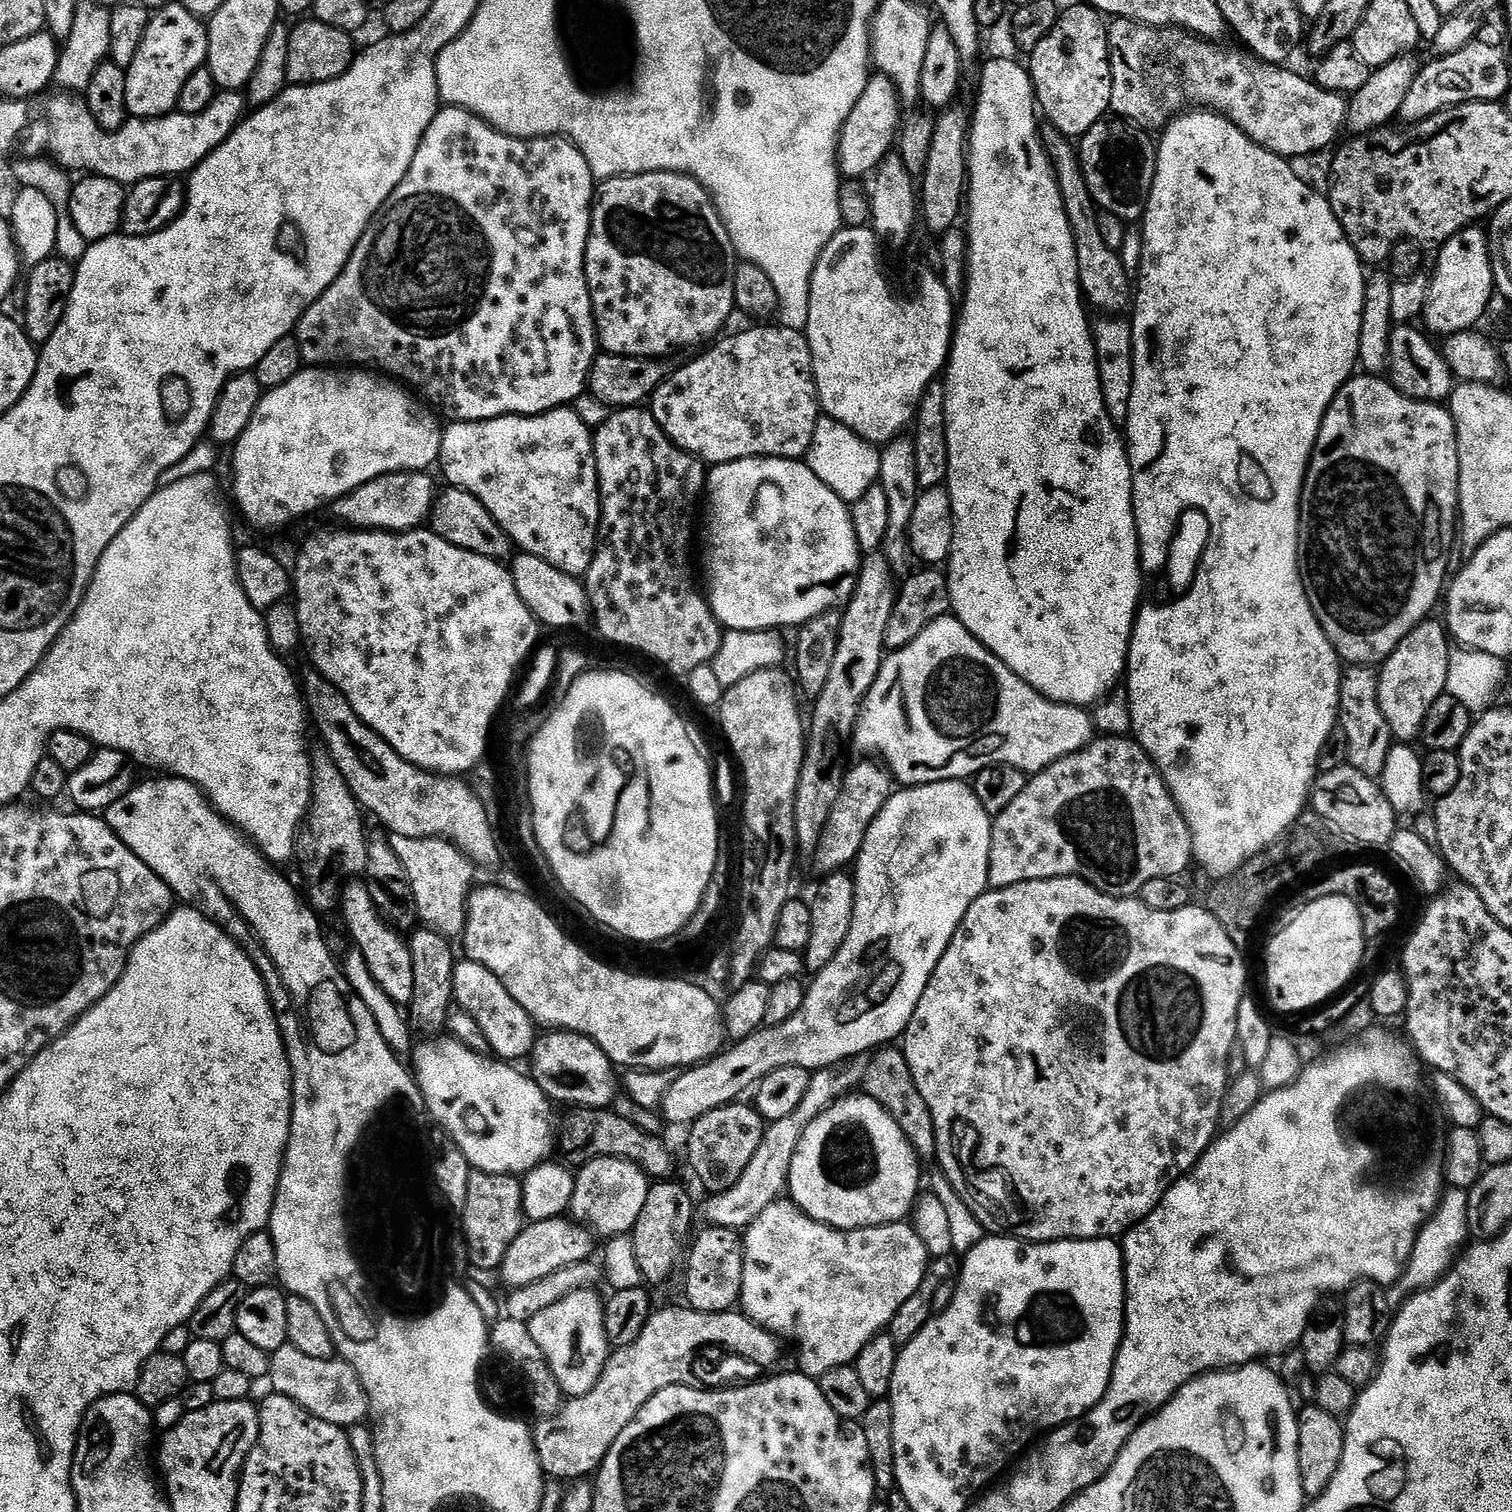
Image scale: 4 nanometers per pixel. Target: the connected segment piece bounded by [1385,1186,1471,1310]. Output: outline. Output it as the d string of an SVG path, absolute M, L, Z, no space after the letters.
M1452 1186L1441 1195L1437 1209L1417 1233L1412 1255L1399 1280L1385 1291L1389 1309L1399 1309L1409 1296L1436 1283L1455 1263L1458 1248L1468 1236L1468 1212L1470 1216L1471 1207L1468 1193L1465 1187Z

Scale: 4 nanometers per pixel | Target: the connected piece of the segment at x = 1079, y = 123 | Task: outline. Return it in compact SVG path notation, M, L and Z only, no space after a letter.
M1088 2L1059 13L1047 35L1030 52L1032 84L1043 115L1053 120L1060 134L1082 138L1098 121L1109 115L1114 104L1112 53L1101 13Z

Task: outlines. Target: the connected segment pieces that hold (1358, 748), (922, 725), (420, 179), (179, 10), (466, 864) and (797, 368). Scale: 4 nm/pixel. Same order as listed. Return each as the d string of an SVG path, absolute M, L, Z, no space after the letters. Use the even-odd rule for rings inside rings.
M1367 665L1347 667L1341 675L1338 717L1341 733L1344 732L1348 744L1348 762L1352 768L1373 778L1382 774L1389 750L1394 743L1392 727L1386 722L1386 716L1382 714L1377 692L1378 684L1379 677L1371 667Z
M955 615L940 616L937 620L929 619L924 628L913 641L904 645L896 651L889 651L883 657L883 667L888 672L888 680L884 680L883 675L874 678L873 685L864 696L863 703L859 708L859 716L856 719L855 727L851 729L850 740L860 752L873 752L873 757L879 758L886 765L888 772L894 777L895 783L900 786L911 786L926 783L934 783L939 780L962 780L967 781L976 773L983 770L988 764L1009 764L1019 768L1025 774L1035 774L1042 769L1050 767L1054 762L1061 760L1063 756L1069 756L1074 752L1080 752L1085 746L1092 743L1094 739L1094 720L1091 715L1084 713L1083 707L1075 704L1055 704L1052 700L1046 699L1041 692L1035 692L1027 682L1018 674L1014 674L1003 664L998 657L993 654L980 640L975 640L966 630L962 621L957 620ZM961 660L964 664L969 664L972 668L964 668L959 672L956 668L944 668L947 664L956 664ZM914 666L928 666L920 668L916 676L921 680L919 706L913 708L912 700L906 684L906 672L913 670Z
M441 107L434 122L430 122L403 182L396 187L394 194L390 194L379 214L368 223L340 277L304 311L304 317L294 329L301 361L308 366L381 368L376 370L389 372L384 374L403 382L409 389L417 388L452 422L493 420L499 416L541 416L554 408L575 405L575 400L589 391L588 380L598 355L593 300L584 269L594 207L594 177L590 166L584 168L586 158L576 149L572 152L572 164L580 164L580 168L576 168L576 176L548 176L548 180L540 180L540 176L524 172L524 176L520 176L520 200L544 200L544 204L524 204L524 208L536 208L536 212L524 212L524 208L520 208L520 212L512 212L512 136L499 132L467 107L451 107Z
M177 2L159 9L149 19L133 64L126 69L125 106L132 118L155 118L175 109L182 86L208 59L208 29L201 17L190 13Z
M391 835L389 841L390 848L382 840L376 840L373 843L371 841L366 850L366 864L374 864L374 860L376 860L374 856L380 856L380 860L384 862L384 864L380 864L380 868L384 866L384 871L398 867L405 883L408 885L409 893L411 894L412 892L416 904L416 912L425 923L423 925L446 938L451 937L452 912L463 913L465 911L467 898L472 888L470 884L474 878L474 872L476 872L475 865L451 841L445 840L442 837L410 839L404 835Z
M777 326L748 328L737 336L719 340L711 345L709 352L702 353L685 368L677 367L652 393L650 411L660 429L677 448L708 466L755 456L779 456L782 460L807 457L814 442L816 423L822 418L816 382L812 379L812 351L807 335L799 328Z

